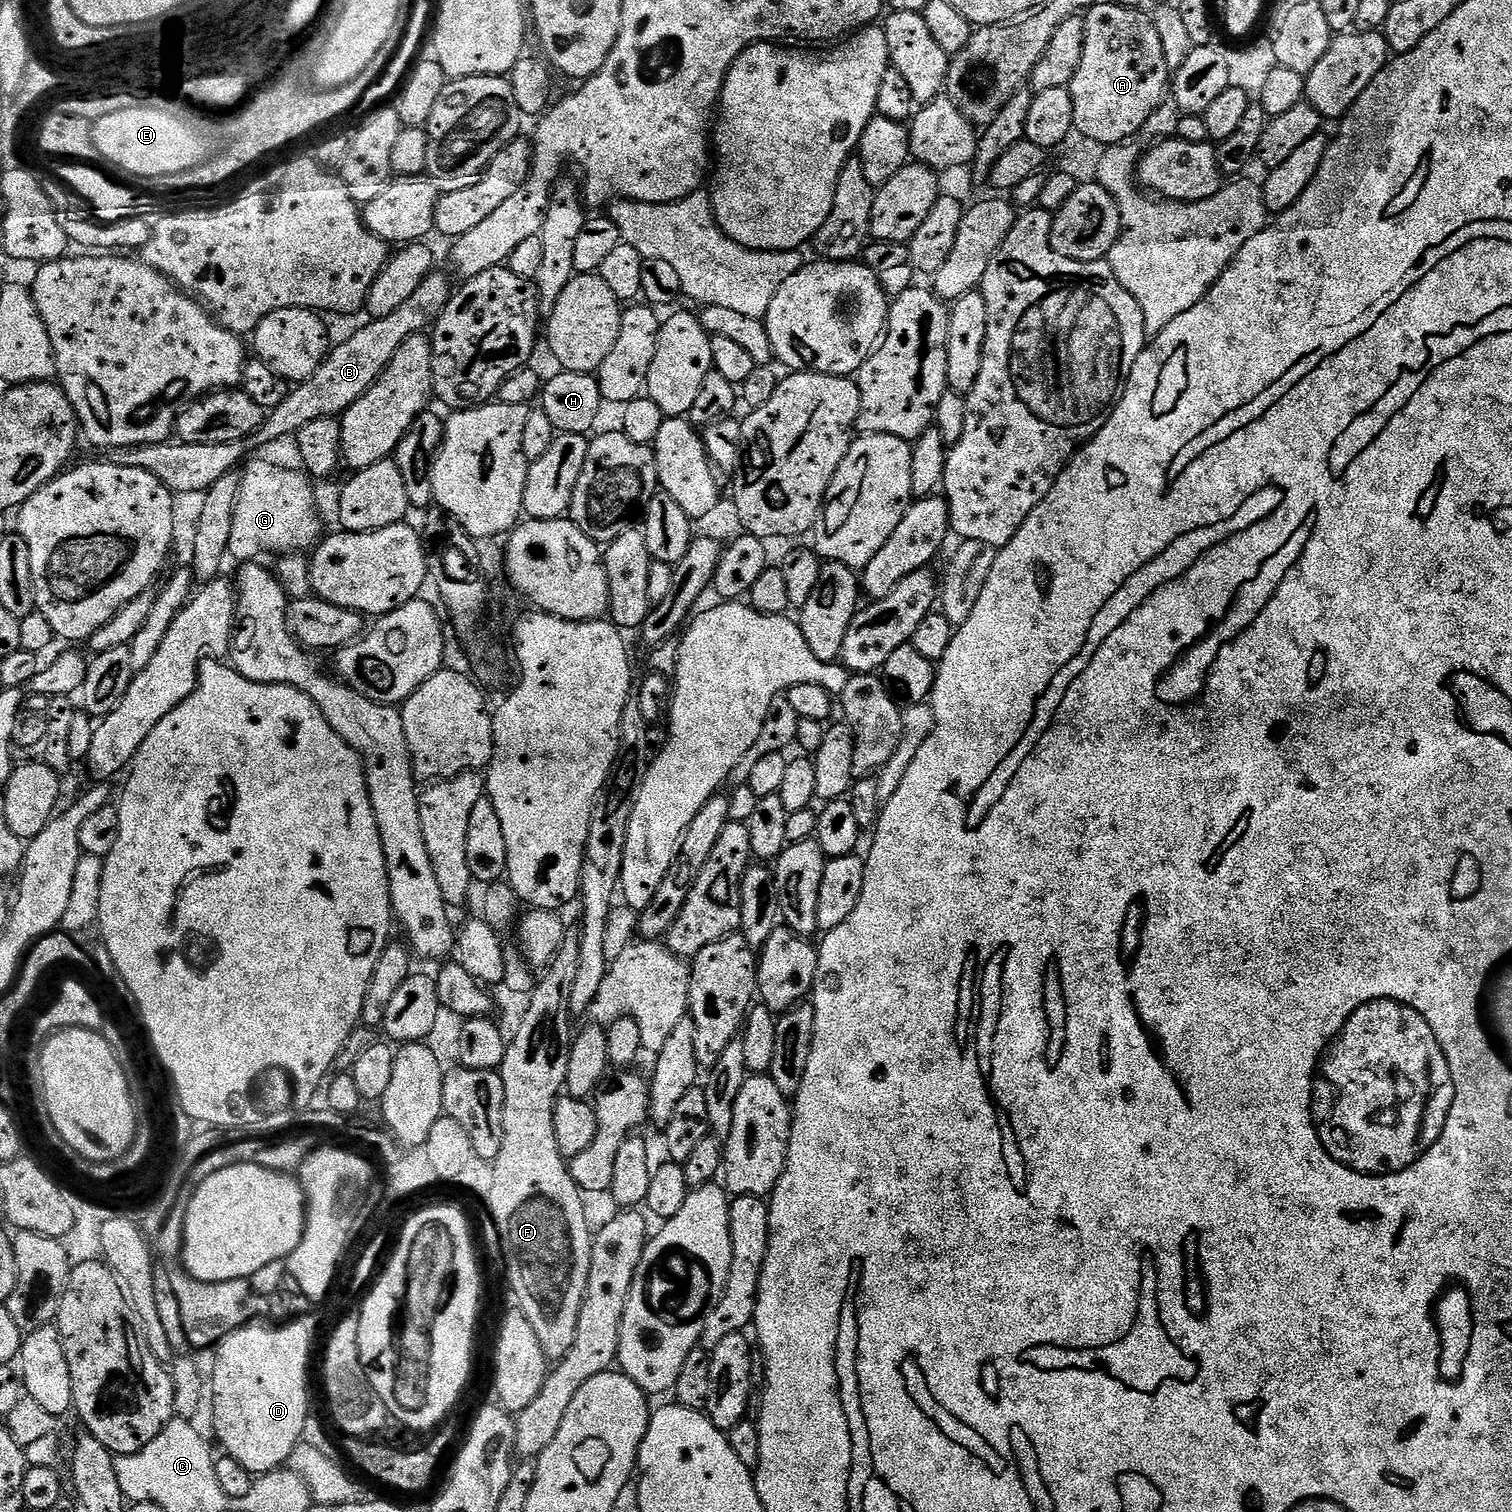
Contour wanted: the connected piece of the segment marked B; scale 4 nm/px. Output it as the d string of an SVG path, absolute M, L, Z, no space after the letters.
M434 270L425 278L422 286L418 286L418 290L414 290L414 294L410 294L410 298L406 298L406 302L402 302L398 310L394 310L394 314L386 314L386 318L381 320L372 320L369 328L360 328L349 340L342 341L337 348L335 345L322 366L318 366L318 370L314 370L314 374L306 378L306 382L295 385L285 395L284 401L271 409L259 429L243 440L226 444L165 442L141 448L126 448L117 453L117 463L126 468L140 468L154 474L173 494L198 491L206 493L222 476L235 471L240 462L242 464L257 453L254 451L282 438L295 437L310 422L343 417L347 408L354 406L354 402L358 402L362 394L375 386L376 379L386 370L390 358L398 354L398 346L402 346L406 338L421 335L435 325L436 319L442 315L444 307L451 300L453 291L454 284L440 270Z

